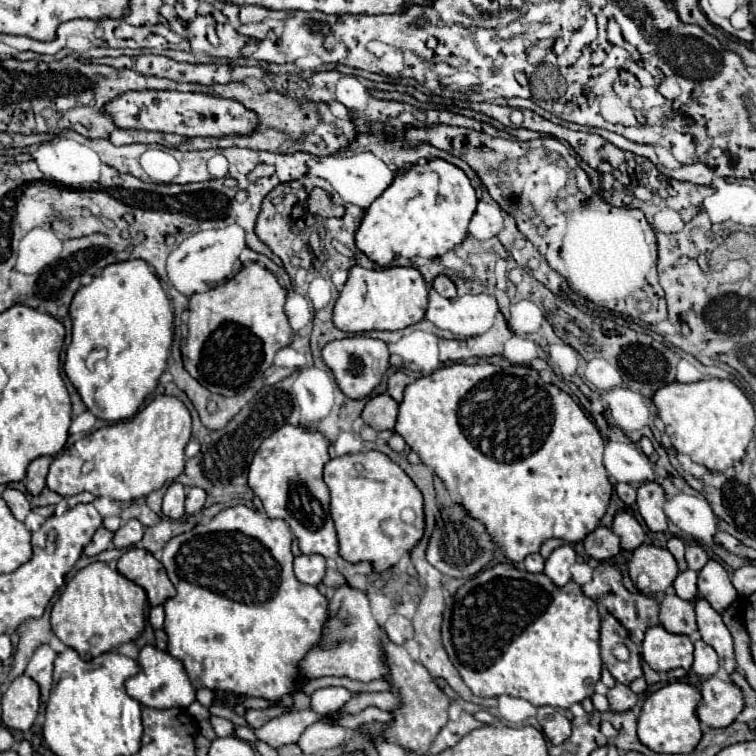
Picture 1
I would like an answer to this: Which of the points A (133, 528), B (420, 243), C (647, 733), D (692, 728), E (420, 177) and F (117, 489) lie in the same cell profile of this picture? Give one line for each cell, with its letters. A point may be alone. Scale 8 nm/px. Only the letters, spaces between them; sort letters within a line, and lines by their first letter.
A
B E
C D
F

